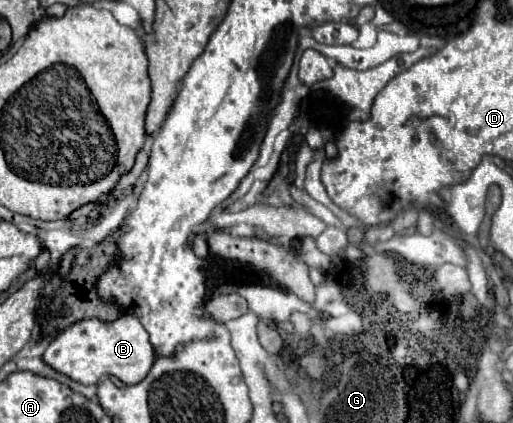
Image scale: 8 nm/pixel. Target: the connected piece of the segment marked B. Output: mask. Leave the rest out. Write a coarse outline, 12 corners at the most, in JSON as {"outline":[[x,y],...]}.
{"outline":[[131,313],[83,319],[43,353],[81,385],[135,385],[155,353]]}

